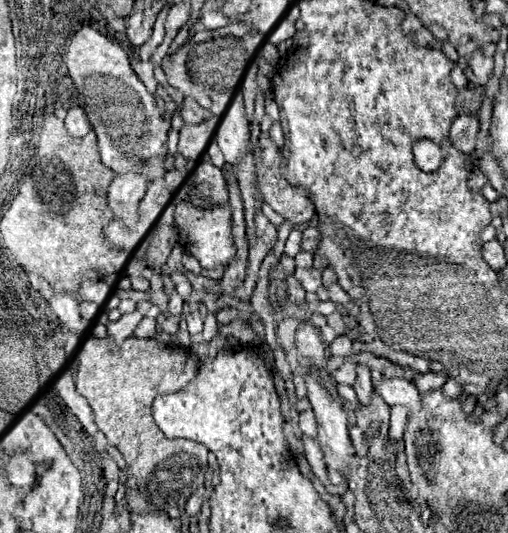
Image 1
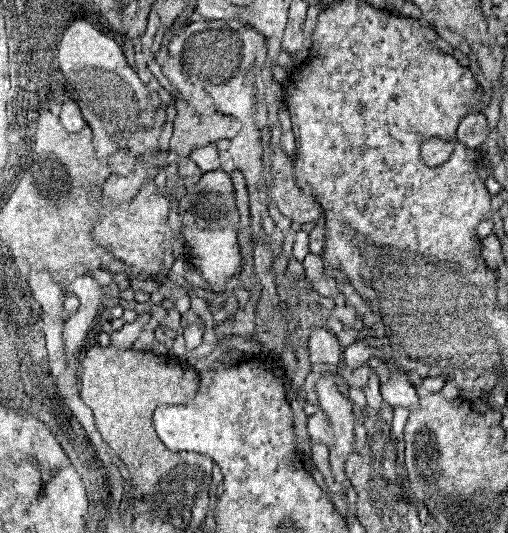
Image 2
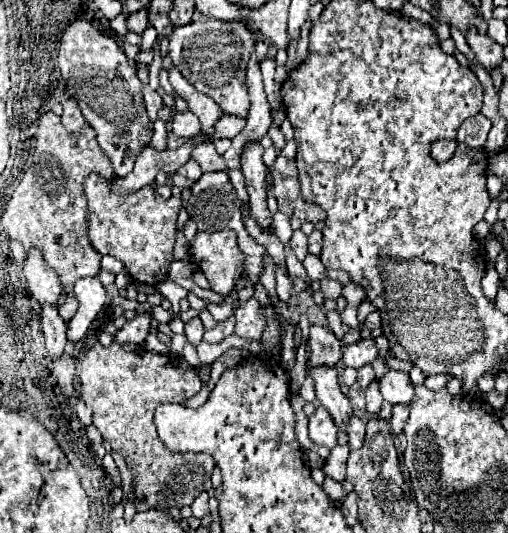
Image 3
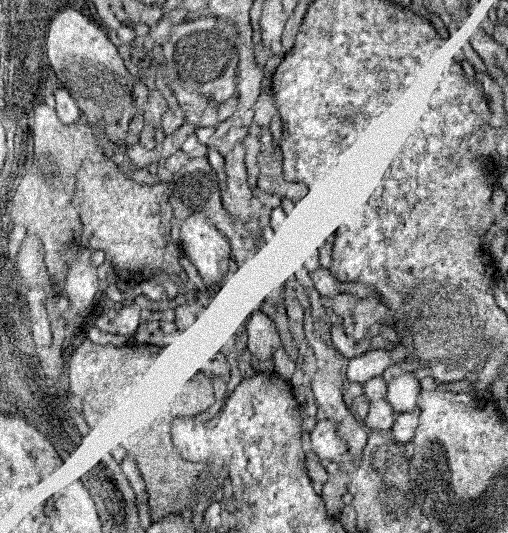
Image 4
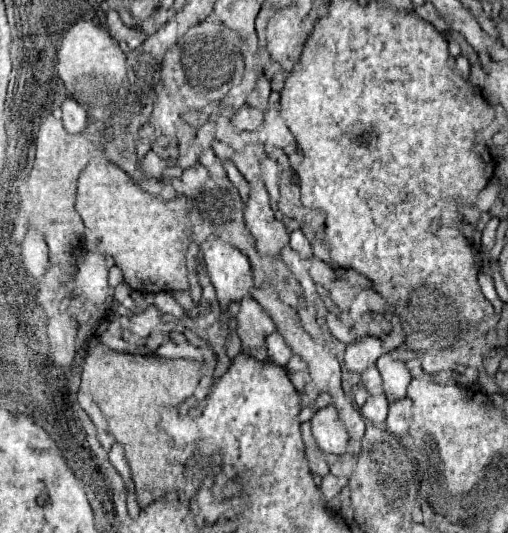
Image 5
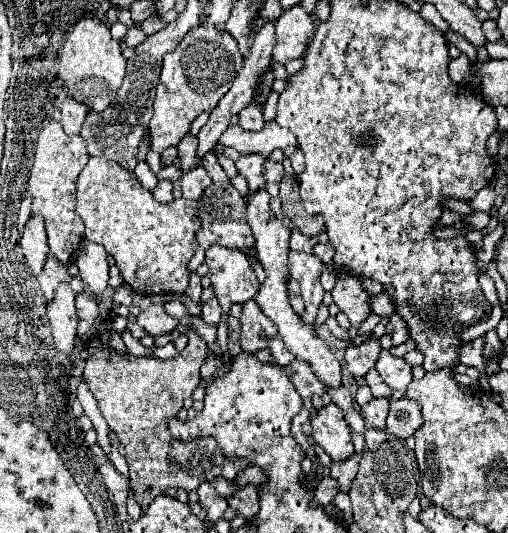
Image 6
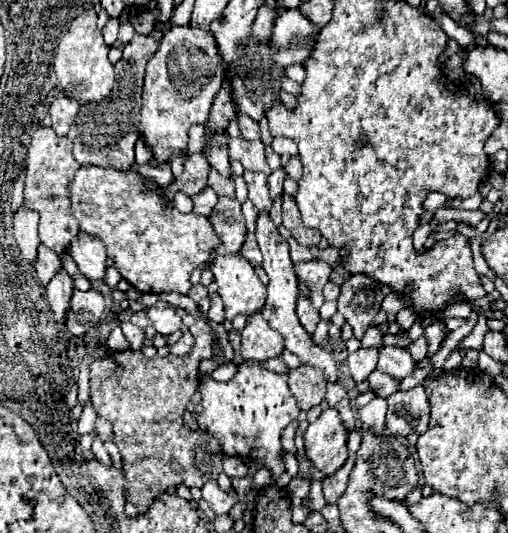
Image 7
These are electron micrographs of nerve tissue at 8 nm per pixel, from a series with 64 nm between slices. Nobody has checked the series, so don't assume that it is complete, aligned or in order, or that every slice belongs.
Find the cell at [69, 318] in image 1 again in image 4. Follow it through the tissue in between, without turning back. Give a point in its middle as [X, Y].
[30, 259]

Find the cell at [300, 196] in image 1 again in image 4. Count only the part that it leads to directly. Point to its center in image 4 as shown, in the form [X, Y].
[271, 160]

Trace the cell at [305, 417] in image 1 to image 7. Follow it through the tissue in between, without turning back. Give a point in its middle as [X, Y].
[326, 444]

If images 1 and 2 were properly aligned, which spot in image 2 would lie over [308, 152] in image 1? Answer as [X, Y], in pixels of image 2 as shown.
[316, 154]

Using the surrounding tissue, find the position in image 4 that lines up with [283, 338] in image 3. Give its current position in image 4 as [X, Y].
[288, 354]

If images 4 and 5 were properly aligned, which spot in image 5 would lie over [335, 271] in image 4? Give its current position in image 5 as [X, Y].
[326, 259]

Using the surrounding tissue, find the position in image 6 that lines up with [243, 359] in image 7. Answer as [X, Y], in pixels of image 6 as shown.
[241, 356]

